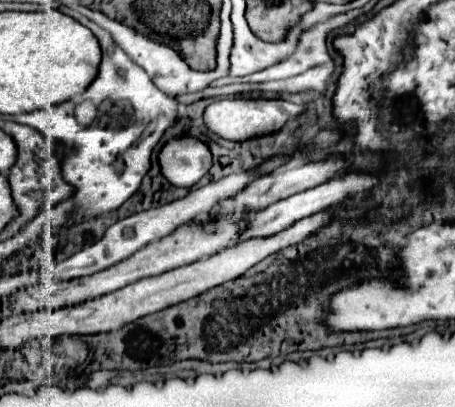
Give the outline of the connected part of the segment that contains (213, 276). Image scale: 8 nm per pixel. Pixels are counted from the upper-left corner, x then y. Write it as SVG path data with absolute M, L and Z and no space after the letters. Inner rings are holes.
M324 210L324 212L318 212L310 218L302 218L300 222L296 222L294 226L290 226L288 230L282 230L280 234L272 236L272 238L254 238L254 240L248 240L248 242L242 242L234 248L226 248L218 254L212 254L208 258L202 258L190 266L182 266L182 268L174 268L174 270L168 270L164 274L158 274L158 276L150 276L150 278L142 278L134 284L128 284L126 288L120 288L112 294L106 294L106 302L102 300L88 300L88 302L82 302L82 304L76 304L76 306L68 306L68 308L60 308L56 312L46 312L46 332L48 332L48 338L58 338L58 336L84 336L84 334L100 334L100 332L110 332L110 330L118 330L122 328L124 324L130 324L146 314L154 314L158 310L164 310L166 306L174 306L178 302L184 302L184 300L190 300L214 286L220 286L222 282L228 282L228 280L234 280L234 278L240 278L250 266L262 262L266 256L290 246L290 244L298 244L298 242L304 242L310 234L314 234L316 228L324 226L328 222L328 214L332 210Z

